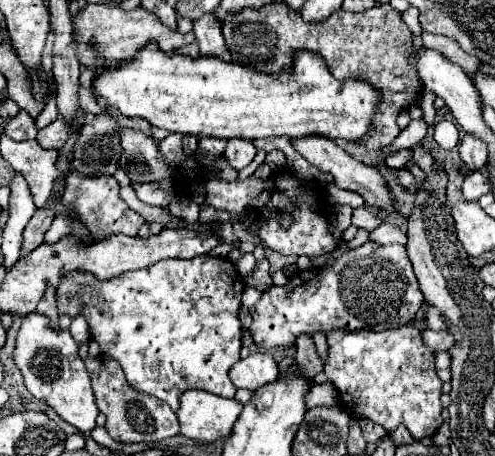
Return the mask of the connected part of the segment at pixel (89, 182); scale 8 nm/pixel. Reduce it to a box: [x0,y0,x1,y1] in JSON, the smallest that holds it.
[63,170,145,240]

